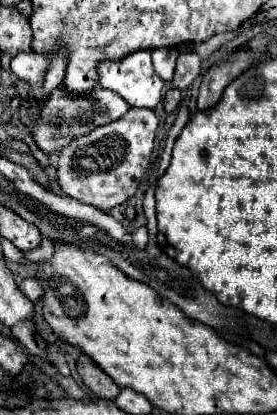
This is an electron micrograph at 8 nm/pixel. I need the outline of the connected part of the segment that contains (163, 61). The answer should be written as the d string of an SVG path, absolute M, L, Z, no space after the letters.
M166 47L166 49L154 49L154 51L152 51L154 69L156 69L156 73L158 73L164 81L170 81L170 79L172 79L178 57L180 57L178 49L172 49L172 47Z

